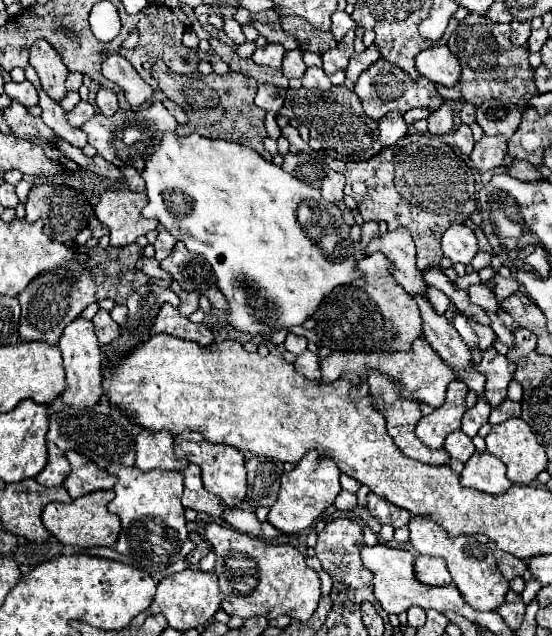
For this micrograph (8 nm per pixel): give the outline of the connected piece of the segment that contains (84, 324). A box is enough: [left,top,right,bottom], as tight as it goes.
[58,316,102,408]

